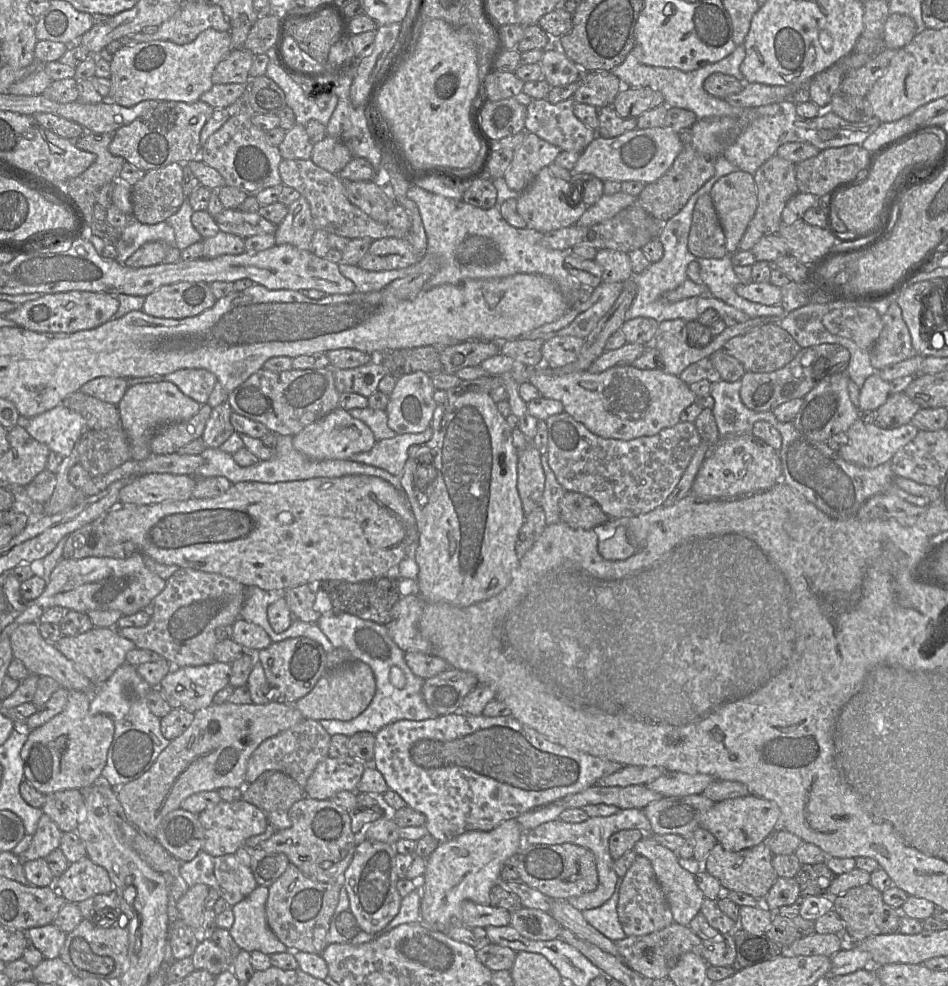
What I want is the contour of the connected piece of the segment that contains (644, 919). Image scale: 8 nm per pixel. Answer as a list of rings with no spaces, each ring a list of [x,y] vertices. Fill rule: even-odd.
[[[637,855],[623,876],[619,890],[617,914],[626,936],[646,935],[673,923],[673,916],[648,858]]]

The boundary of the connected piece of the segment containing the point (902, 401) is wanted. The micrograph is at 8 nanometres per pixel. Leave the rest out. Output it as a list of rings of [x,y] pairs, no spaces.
[[[904,392],[890,394],[885,403],[876,410],[875,424],[883,429],[897,428],[910,423],[920,409]]]

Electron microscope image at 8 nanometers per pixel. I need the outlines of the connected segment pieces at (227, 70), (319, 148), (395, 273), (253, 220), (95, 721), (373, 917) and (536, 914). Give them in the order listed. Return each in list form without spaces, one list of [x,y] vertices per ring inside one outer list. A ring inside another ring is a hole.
[[[233,49],[218,63],[212,74],[213,84],[246,84],[254,54],[245,49]]]
[[[326,135],[313,145],[311,160],[330,173],[337,174],[352,159],[353,155],[348,147],[336,137]]]
[[[338,264],[340,273],[353,282],[356,291],[368,293],[383,290],[392,281],[412,273],[412,265],[389,271],[367,271],[358,265]]]
[[[224,209],[214,219],[220,231],[243,239],[260,234],[274,235],[277,230],[277,225],[262,217],[258,212]]]
[[[69,691],[63,711],[27,734],[21,749],[24,780],[43,795],[68,789],[84,790],[101,780],[115,726],[107,715],[90,714],[91,697],[92,694]]]
[[[366,838],[356,846],[353,859],[344,874],[343,887],[349,897],[349,911],[356,918],[361,931],[379,932],[399,912],[403,898],[396,887],[399,880],[395,862],[397,853],[394,845]]]
[[[524,908],[511,913],[510,926],[530,940],[549,941],[559,938],[561,925],[550,915],[539,909]]]

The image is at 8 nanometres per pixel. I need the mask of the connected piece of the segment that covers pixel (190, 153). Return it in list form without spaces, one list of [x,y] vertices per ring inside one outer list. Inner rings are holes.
[[[201,100],[193,103],[160,101],[156,107],[150,108],[130,124],[117,129],[109,144],[109,152],[114,156],[122,157],[127,163],[146,172],[163,168],[172,163],[186,164],[199,157],[201,151],[200,133],[213,111],[212,106]]]

